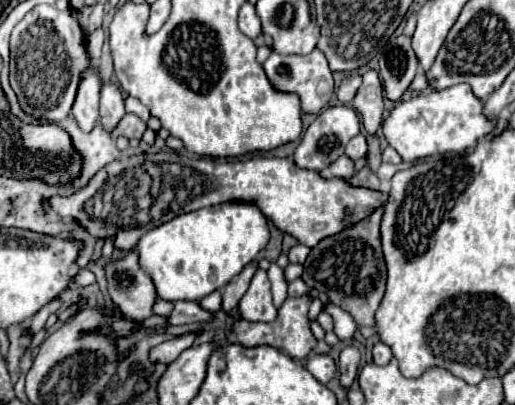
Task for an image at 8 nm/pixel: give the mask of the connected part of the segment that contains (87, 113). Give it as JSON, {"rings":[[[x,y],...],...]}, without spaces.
{"rings":[[[87,67],[81,73],[81,81],[77,87],[77,97],[73,103],[73,117],[77,119],[79,127],[83,131],[91,131],[95,121],[99,119],[99,91],[101,91],[101,79],[95,71],[95,67]]]}

